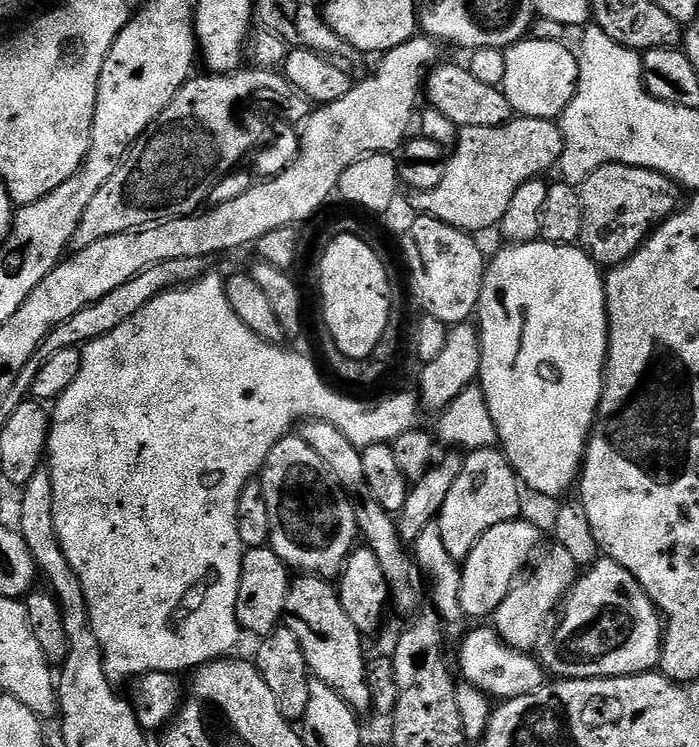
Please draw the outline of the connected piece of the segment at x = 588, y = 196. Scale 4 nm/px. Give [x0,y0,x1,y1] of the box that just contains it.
[578,165,682,266]

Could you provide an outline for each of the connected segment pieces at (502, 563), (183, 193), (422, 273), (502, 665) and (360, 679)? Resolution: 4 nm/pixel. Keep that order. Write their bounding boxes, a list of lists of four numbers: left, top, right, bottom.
[[460,518,540,622],[71,66,310,250],[403,214,486,326],[460,626,546,701],[282,574,372,714]]

